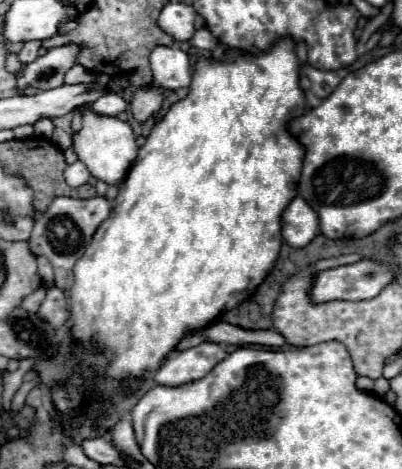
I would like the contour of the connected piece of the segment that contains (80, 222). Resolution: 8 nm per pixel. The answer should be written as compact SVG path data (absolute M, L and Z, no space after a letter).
M57 197L51 207L35 219L29 249L35 255L45 255L55 271L55 285L67 291L73 285L73 265L85 253L97 227L111 215L111 203L105 197L93 199L71 199Z

